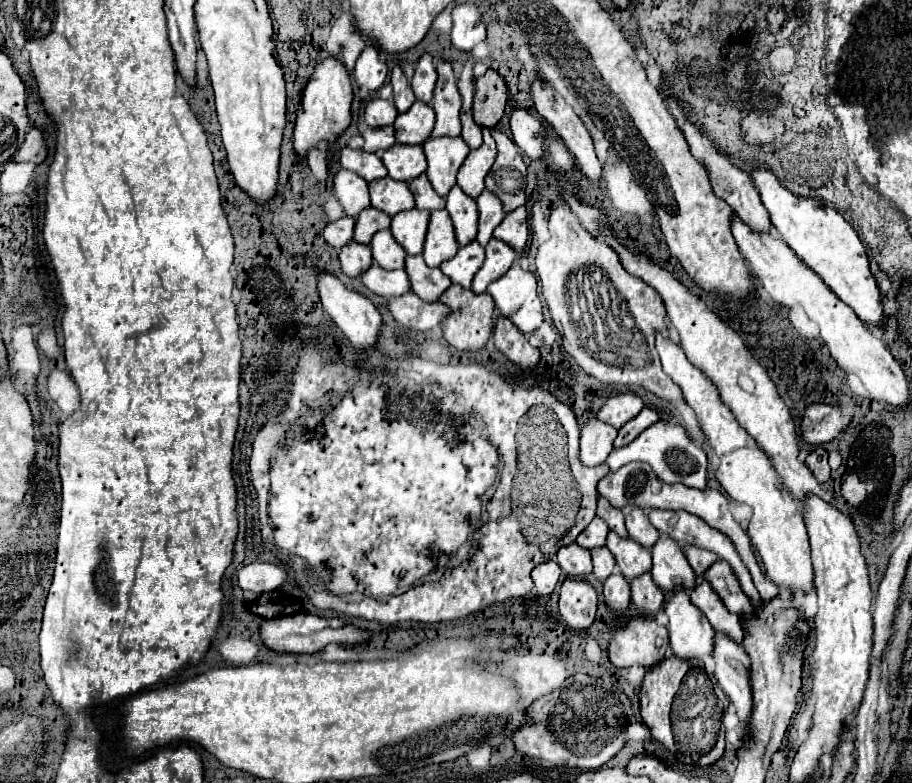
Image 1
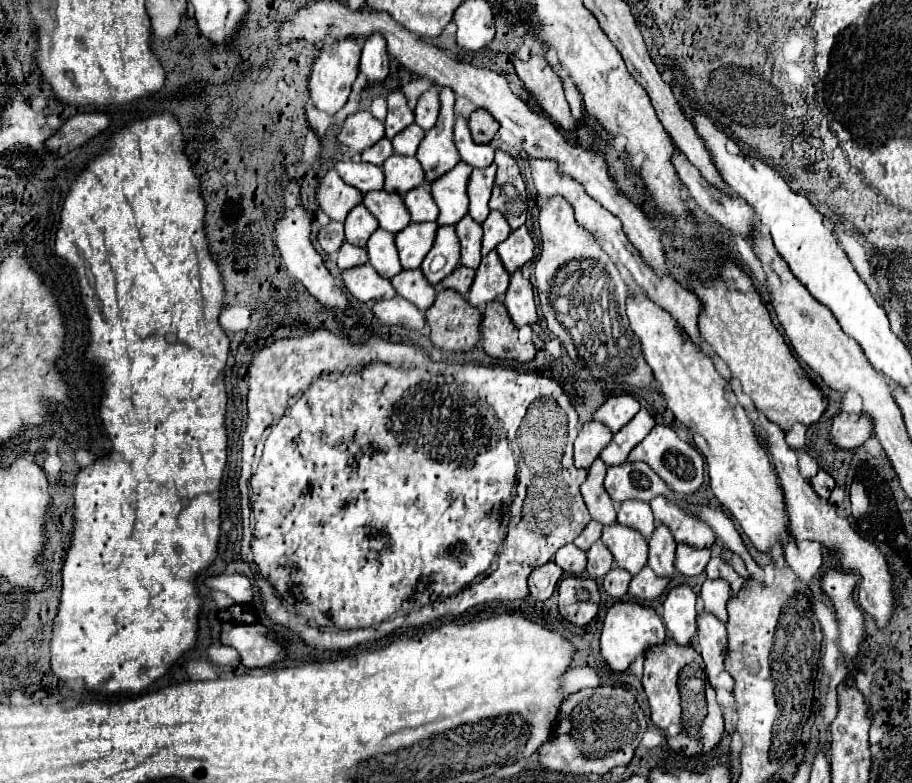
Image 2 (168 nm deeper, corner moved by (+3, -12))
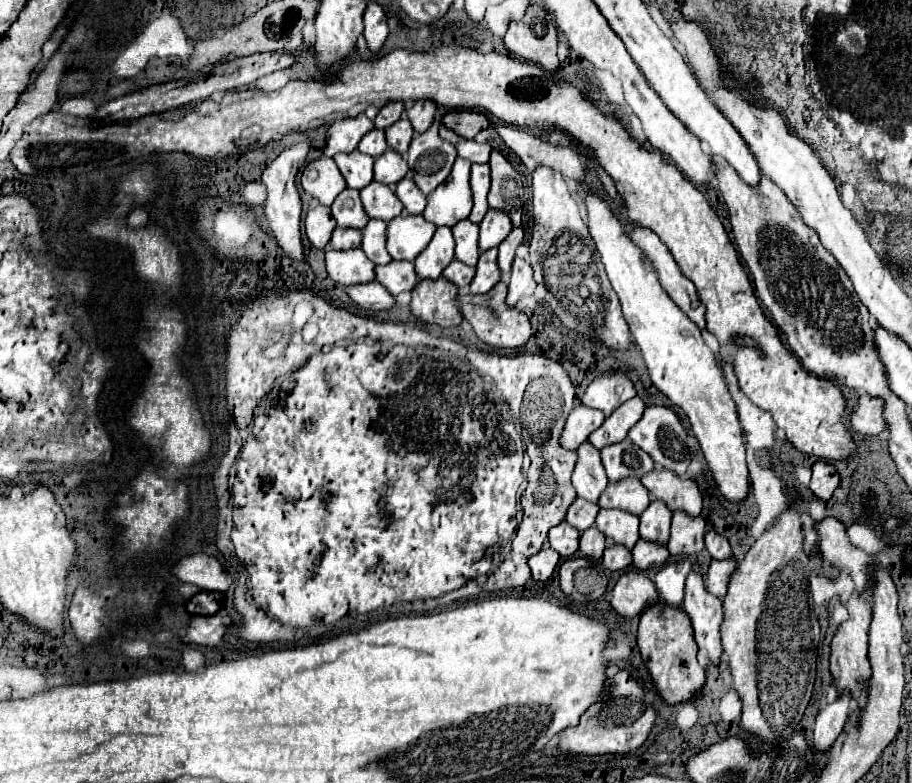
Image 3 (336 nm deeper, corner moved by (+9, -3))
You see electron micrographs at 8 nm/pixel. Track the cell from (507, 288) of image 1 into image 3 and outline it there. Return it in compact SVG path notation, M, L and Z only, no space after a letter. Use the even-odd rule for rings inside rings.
M515 259L513 261L513 271L511 271L511 279L509 279L509 295L507 295L507 305L515 307L517 301L523 295L533 295L535 293L535 279L533 279L533 269L529 265L529 261L525 259Z

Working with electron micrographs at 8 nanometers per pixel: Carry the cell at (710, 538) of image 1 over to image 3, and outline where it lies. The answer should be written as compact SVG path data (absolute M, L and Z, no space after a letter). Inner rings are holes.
M653 469L641 477L641 483L653 497L665 501L671 511L683 509L695 517L701 513L701 493L693 479L683 479L673 471Z

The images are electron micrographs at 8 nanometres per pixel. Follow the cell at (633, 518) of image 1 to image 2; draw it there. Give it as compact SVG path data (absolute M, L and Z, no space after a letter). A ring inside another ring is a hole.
M641 500L623 502L617 512L617 522L623 526L629 526L633 530L639 530L639 534L645 538L651 538L651 534L655 530L653 512L651 512L649 504L641 502Z

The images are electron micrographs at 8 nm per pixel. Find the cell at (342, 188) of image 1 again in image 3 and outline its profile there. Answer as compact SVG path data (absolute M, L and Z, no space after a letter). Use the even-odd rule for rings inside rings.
M321 157L317 161L311 161L303 173L301 173L301 187L311 197L319 199L323 205L331 205L335 197L347 187L341 171L337 169L335 161L329 157Z

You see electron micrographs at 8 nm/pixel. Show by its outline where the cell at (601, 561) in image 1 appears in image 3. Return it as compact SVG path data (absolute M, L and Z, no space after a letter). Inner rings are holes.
M589 527L581 533L581 545L579 545L581 553L585 557L591 559L601 559L603 551L605 551L605 535L601 535L601 531L597 531L597 527Z

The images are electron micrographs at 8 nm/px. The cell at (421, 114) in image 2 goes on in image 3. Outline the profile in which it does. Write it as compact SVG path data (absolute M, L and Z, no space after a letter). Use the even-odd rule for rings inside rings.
M415 101L415 105L407 111L407 117L417 133L427 131L435 121L437 105L433 101Z

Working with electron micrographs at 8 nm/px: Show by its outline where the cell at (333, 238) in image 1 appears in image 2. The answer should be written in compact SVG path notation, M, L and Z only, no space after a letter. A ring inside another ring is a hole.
M331 222L329 226L325 226L319 232L319 246L327 254L335 254L341 248L343 240L345 240L345 232L343 232L343 224L341 222Z

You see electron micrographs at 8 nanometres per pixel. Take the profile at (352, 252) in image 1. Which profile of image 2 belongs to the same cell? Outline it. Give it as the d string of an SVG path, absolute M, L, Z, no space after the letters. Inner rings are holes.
M343 244L337 252L337 266L339 270L349 270L355 266L361 266L363 262L367 262L367 250L353 246L353 244Z

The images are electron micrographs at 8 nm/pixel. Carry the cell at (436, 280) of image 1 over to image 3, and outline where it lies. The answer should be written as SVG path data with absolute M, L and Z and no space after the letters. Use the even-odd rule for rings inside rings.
M391 261L389 265L377 265L375 279L393 297L397 297L403 291L411 291L417 285L417 273L411 261Z

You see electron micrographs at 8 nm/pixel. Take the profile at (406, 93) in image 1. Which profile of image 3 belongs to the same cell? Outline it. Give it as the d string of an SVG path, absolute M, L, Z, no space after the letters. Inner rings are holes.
M393 101L393 103L385 105L385 107L379 111L379 115L375 117L373 123L375 123L377 129L387 129L387 127L391 127L395 121L399 121L401 113L403 113L403 103L401 103L401 101Z

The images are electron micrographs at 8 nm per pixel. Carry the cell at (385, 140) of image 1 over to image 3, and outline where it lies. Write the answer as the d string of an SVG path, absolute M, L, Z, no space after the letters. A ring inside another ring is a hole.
M371 129L369 133L363 135L363 139L359 141L357 147L361 153L367 153L371 157L379 157L381 153L387 151L387 141L385 141L385 131L379 129Z

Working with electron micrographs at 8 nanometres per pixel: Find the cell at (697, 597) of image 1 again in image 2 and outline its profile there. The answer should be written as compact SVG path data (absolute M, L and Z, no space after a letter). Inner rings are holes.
M705 580L701 588L703 610L717 616L723 624L727 624L727 600L731 598L731 588L725 580Z

